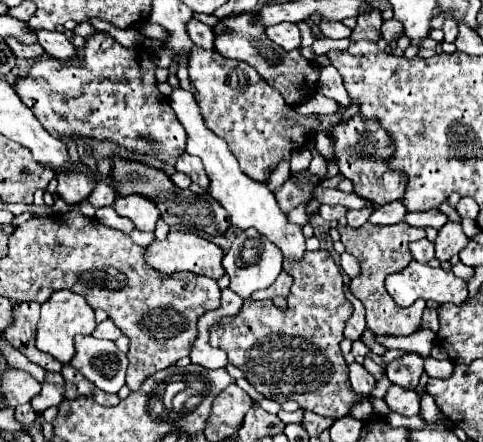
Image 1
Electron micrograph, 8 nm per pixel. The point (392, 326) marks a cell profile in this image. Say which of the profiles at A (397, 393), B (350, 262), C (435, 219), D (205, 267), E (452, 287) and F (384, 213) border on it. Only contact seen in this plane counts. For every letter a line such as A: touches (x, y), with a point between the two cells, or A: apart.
A: apart
B: touches (358, 263)
C: touches (412, 225)
D: apart
E: touches (390, 294)
F: touches (384, 225)

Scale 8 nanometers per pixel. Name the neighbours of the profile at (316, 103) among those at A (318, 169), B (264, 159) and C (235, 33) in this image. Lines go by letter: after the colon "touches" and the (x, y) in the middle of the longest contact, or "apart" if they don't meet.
A: apart
B: touches (304, 114)
C: touches (306, 98)

